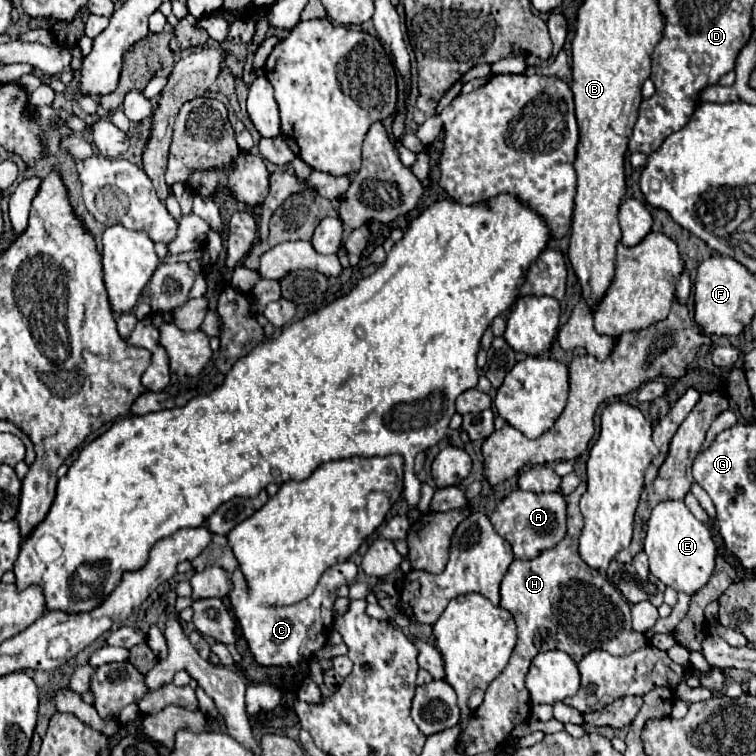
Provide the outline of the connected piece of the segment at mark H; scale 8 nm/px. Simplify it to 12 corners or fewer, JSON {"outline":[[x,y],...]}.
{"outline":[[582,481],[566,537],[516,559],[500,605],[518,625],[456,749],[496,749],[530,717],[526,669],[648,645],[630,603],[578,557]]}

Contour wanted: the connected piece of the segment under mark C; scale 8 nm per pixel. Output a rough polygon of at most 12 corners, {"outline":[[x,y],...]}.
{"outline":[[352,561],[324,571],[312,595],[258,605],[240,569],[230,601],[258,665],[296,665],[320,607],[356,579]]}

